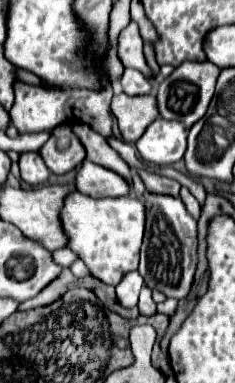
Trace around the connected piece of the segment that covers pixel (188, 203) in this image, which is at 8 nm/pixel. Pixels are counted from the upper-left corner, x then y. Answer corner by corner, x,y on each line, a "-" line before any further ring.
182,188
182,190
180,190
180,198
182,198
186,210
188,210
196,220
198,220
198,216
200,216
200,204
198,204
198,200
190,194
188,188

